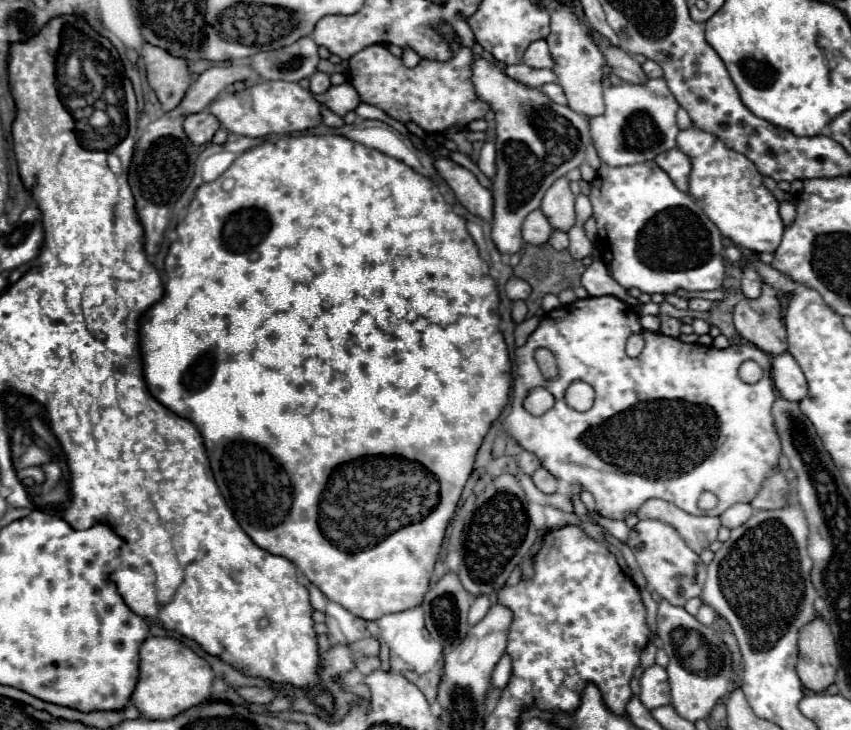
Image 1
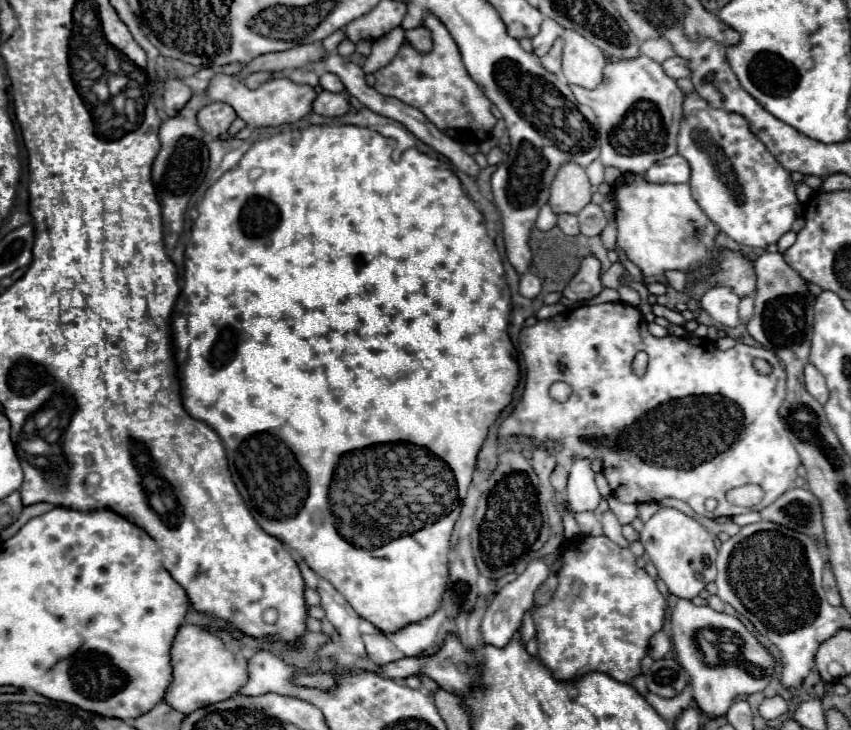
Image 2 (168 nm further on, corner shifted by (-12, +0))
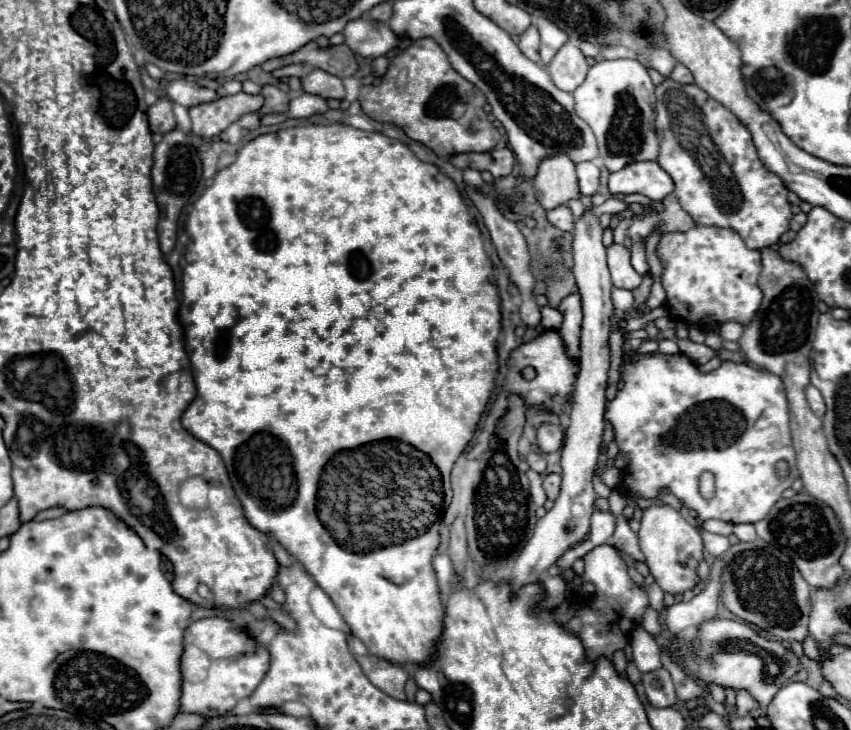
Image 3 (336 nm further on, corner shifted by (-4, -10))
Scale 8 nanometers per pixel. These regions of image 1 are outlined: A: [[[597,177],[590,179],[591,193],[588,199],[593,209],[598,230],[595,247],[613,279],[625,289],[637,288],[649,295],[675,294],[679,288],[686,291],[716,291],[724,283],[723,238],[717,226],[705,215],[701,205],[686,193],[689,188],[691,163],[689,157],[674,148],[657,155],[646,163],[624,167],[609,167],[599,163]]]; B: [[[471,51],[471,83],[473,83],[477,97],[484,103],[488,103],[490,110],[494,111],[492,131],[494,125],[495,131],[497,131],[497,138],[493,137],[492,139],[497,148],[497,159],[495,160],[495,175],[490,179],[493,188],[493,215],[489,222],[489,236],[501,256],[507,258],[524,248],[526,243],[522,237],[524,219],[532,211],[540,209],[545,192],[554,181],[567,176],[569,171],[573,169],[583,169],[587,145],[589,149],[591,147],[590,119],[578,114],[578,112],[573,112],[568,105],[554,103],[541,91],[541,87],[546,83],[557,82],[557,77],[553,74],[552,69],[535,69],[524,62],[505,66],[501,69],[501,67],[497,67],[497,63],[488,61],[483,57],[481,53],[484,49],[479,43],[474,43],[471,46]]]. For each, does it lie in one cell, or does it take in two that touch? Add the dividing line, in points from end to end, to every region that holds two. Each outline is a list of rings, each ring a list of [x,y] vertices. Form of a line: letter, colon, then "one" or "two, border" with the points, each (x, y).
A: two, border (652, 161), (676, 186), (685, 192)
B: two, border (504, 68), (503, 70), (517, 81), (528, 86), (540, 88)

